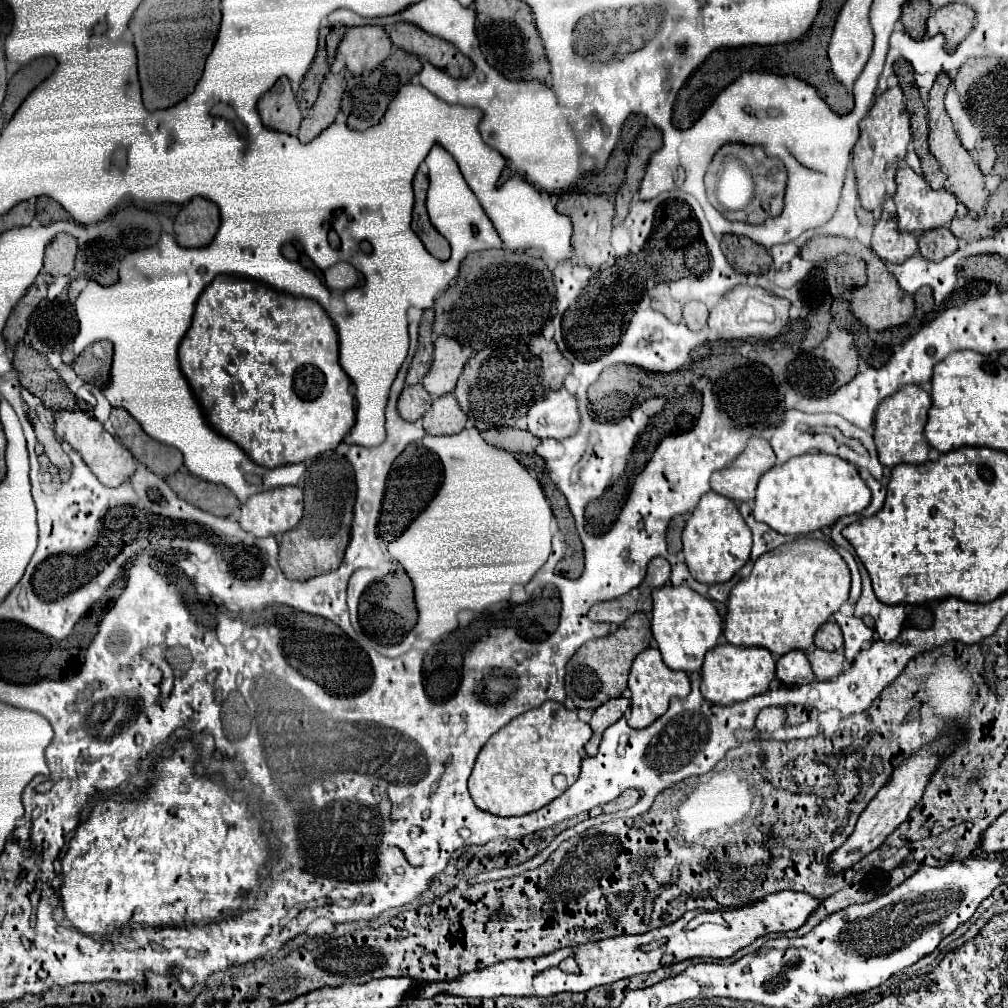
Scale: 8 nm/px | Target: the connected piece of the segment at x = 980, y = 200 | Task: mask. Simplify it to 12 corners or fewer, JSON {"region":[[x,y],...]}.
{"region":[[952,79],[930,89],[930,153],[948,175],[948,189],[980,213],[990,191],[972,153],[944,109]]}

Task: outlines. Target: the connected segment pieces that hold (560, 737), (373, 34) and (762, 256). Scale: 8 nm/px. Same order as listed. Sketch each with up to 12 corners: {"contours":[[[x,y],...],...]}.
{"contours":[[[558,701],[478,753],[474,803],[502,817],[578,779],[590,725]],[[350,27],[338,45],[352,75],[376,69],[390,55],[388,33]],[[724,235],[720,245],[740,273],[764,273],[768,251],[748,237]]]}

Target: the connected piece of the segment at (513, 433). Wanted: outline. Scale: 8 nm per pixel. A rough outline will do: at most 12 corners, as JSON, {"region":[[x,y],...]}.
{"region":[[500,429],[494,445],[534,453],[540,443],[530,431]]}

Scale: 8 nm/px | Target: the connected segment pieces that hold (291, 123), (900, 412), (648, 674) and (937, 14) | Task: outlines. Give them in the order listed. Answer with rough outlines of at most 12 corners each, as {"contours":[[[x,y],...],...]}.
{"contours":[[[280,77],[262,95],[262,123],[296,135],[300,107]],[[916,385],[874,417],[880,463],[924,463],[930,395]],[[658,649],[634,659],[628,725],[644,729],[670,697],[690,693],[688,675]],[[950,3],[928,17],[928,35],[954,49],[972,27],[972,11]]]}

